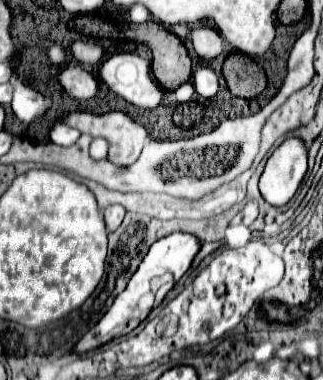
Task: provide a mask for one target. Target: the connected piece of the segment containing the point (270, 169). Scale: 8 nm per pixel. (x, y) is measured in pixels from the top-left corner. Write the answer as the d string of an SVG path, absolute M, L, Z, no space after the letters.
M287 138L269 156L259 180L259 190L269 204L285 206L297 192L305 172L307 146L299 138Z

